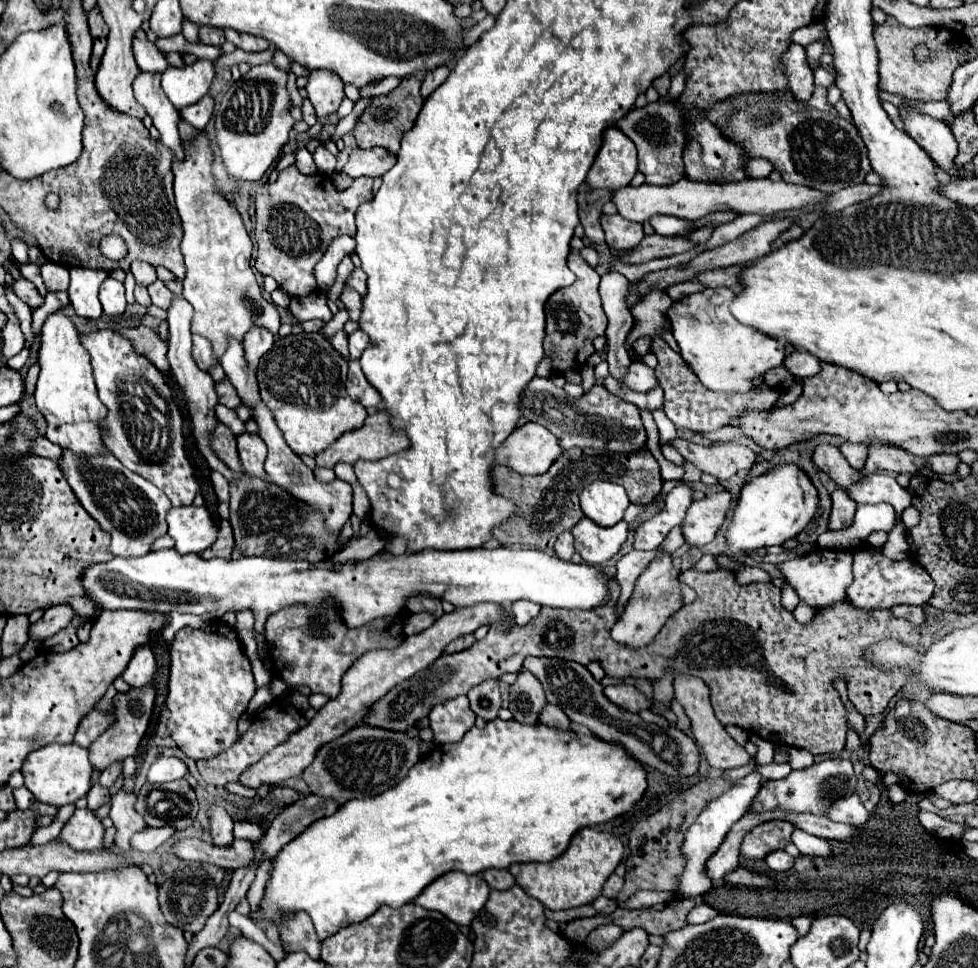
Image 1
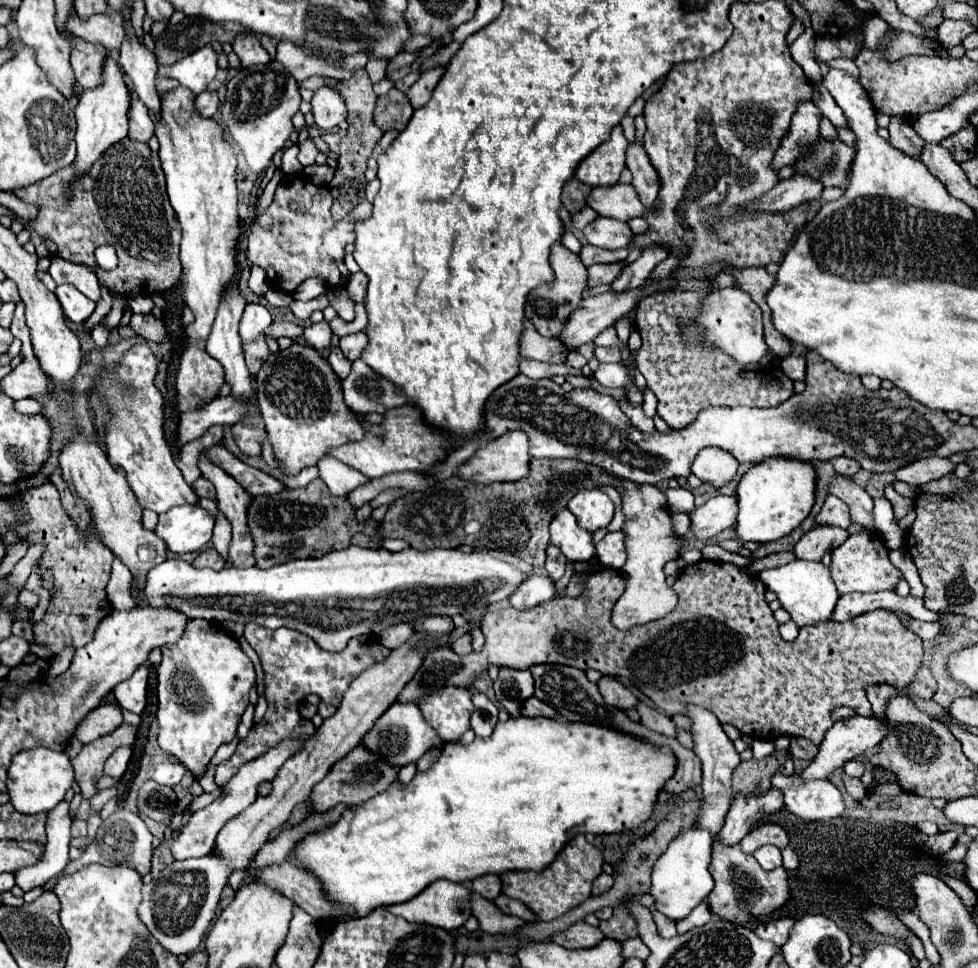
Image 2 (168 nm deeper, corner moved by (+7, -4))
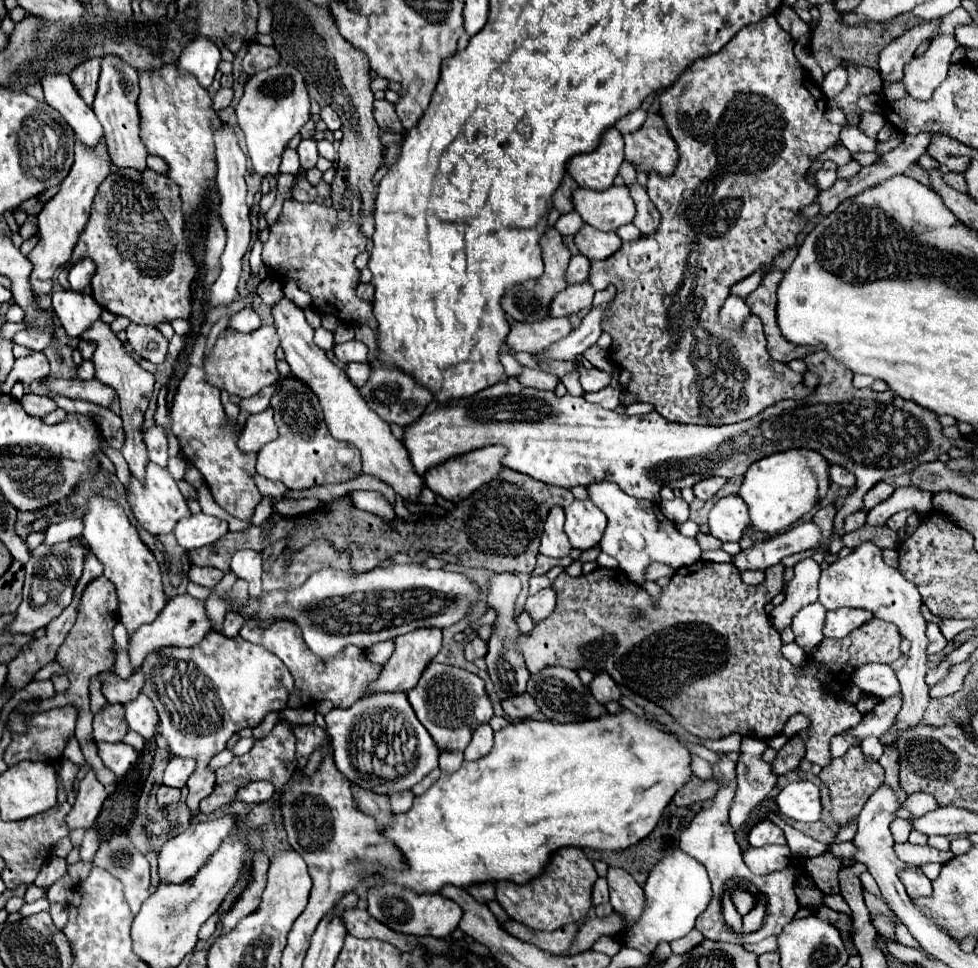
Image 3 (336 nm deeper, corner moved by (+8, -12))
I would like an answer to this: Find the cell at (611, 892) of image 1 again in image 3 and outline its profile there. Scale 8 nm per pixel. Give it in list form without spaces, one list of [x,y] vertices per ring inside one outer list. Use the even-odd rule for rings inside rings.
[[[598,877],[596,883],[594,883],[594,889],[592,889],[592,903],[594,905],[600,905],[600,903],[606,903],[606,901],[608,901],[606,879],[604,877]]]

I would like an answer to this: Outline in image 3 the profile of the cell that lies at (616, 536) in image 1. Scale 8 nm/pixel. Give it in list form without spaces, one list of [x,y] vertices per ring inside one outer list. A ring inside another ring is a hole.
[[[552,507],[544,523],[540,553],[554,559],[570,559],[570,551],[572,551],[572,545],[564,533],[564,509]]]

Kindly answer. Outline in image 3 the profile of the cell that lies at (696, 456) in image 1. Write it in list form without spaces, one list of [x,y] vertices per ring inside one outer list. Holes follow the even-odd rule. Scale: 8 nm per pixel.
[[[708,477],[708,479],[698,481],[698,483],[694,485],[694,495],[696,495],[698,499],[702,499],[702,501],[708,501],[708,499],[712,499],[712,497],[716,495],[716,491],[718,491],[724,483],[726,483],[724,477]]]

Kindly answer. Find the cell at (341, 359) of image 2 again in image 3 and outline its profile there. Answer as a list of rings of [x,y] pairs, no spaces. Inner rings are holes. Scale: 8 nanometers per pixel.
[[[352,363],[352,365],[346,365],[344,371],[346,371],[348,379],[350,379],[356,387],[362,387],[362,385],[368,381],[370,365],[366,365],[366,363]]]

